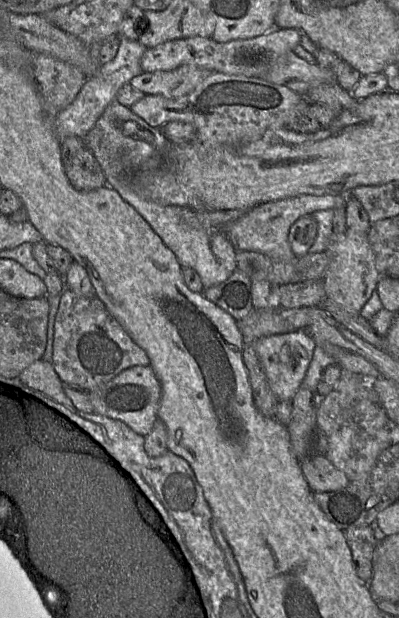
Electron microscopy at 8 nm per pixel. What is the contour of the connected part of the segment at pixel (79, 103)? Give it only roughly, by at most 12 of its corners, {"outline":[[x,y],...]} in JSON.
{"outline":[[119,37],[115,58],[57,115],[61,142],[84,139],[119,89],[144,72],[147,48]]}

